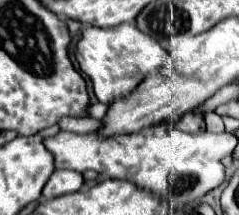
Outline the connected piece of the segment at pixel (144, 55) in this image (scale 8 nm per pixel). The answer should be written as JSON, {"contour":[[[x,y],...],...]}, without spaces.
{"contour":[[[121,23],[109,29],[85,27],[75,55],[81,71],[91,77],[97,99],[101,103],[111,103],[115,99],[127,97],[145,79],[147,73],[159,69],[167,51],[161,47],[159,41],[141,33],[133,23]]]}

